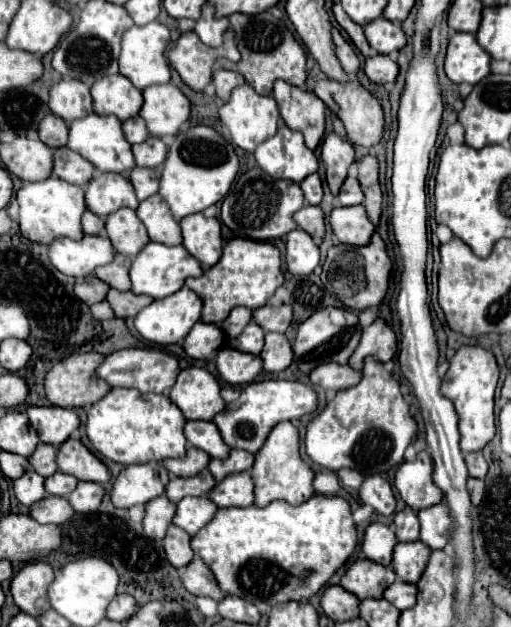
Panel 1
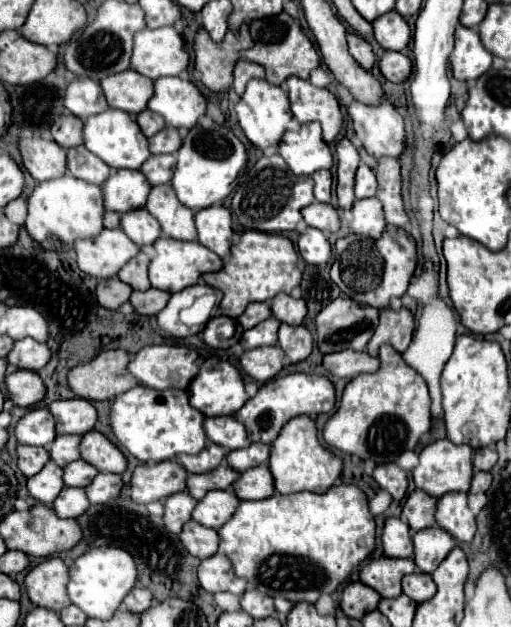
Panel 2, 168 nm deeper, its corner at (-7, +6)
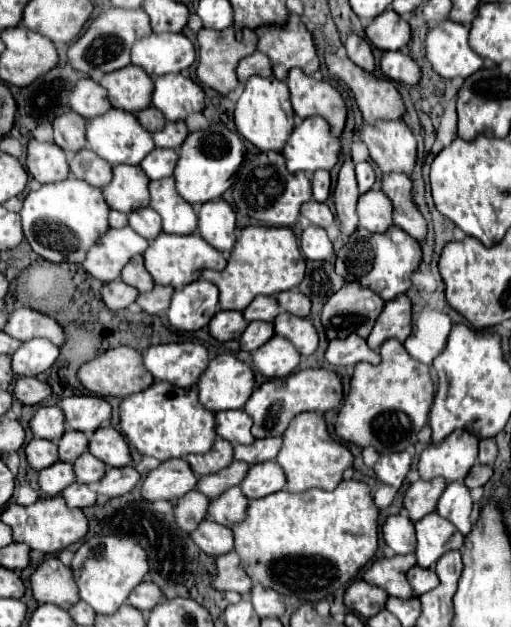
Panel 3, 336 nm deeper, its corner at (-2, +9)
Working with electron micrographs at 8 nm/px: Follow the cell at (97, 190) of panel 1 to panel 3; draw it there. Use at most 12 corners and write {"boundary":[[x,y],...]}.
{"boundary":[[140,166],[113,167],[103,189],[111,209],[149,205],[149,179]]}

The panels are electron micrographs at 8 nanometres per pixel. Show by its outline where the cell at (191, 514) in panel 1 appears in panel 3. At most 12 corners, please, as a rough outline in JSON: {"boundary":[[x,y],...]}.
{"boundary":[[229,487],[209,505],[209,517],[225,527],[241,523],[247,497]]}

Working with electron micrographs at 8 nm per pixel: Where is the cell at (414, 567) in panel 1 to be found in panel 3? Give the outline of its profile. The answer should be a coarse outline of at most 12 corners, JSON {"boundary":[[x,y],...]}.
{"boundary":[[429,513],[415,523],[417,565],[431,569],[463,535],[449,519]]}

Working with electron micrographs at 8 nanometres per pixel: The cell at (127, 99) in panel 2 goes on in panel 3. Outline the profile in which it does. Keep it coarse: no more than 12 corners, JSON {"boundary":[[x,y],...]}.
{"boundary":[[135,65],[103,75],[117,109],[151,105],[153,79]]}

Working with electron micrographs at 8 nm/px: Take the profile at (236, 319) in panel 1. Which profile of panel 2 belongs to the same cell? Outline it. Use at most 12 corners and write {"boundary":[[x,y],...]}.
{"boundary":[[252,302],[238,318],[250,330],[270,318],[268,302]]}

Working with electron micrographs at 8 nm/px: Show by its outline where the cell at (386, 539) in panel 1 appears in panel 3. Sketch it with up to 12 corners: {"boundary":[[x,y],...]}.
{"boundary":[[391,515],[383,537],[397,555],[415,551],[407,515]]}

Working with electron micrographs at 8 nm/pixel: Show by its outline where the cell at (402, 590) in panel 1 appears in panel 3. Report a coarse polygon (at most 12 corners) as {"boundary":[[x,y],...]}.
{"boundary":[[415,565],[407,579],[415,595],[423,595],[439,585],[431,569]]}

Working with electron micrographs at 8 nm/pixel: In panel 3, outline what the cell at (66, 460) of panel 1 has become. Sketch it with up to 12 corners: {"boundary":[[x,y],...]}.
{"boundary":[[111,425],[93,433],[89,453],[107,467],[125,467],[131,453]]}

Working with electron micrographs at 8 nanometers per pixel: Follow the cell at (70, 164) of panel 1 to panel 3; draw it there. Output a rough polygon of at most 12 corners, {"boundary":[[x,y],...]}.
{"boundary":[[81,149],[69,163],[73,177],[103,189],[113,167],[91,149]]}

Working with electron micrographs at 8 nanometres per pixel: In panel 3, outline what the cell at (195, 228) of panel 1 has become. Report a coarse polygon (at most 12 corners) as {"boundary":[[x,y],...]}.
{"boundary":[[223,199],[199,209],[199,235],[229,253],[235,211]]}

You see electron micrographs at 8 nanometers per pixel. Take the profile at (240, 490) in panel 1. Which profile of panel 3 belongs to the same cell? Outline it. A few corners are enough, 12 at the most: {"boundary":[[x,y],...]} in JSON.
{"boundary":[[277,461],[251,465],[243,493],[249,499],[285,489]]}

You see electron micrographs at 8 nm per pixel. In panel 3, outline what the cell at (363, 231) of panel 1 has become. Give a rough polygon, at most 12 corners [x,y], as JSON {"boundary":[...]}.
{"boundary":[[381,189],[359,197],[359,227],[383,233],[393,225]]}

